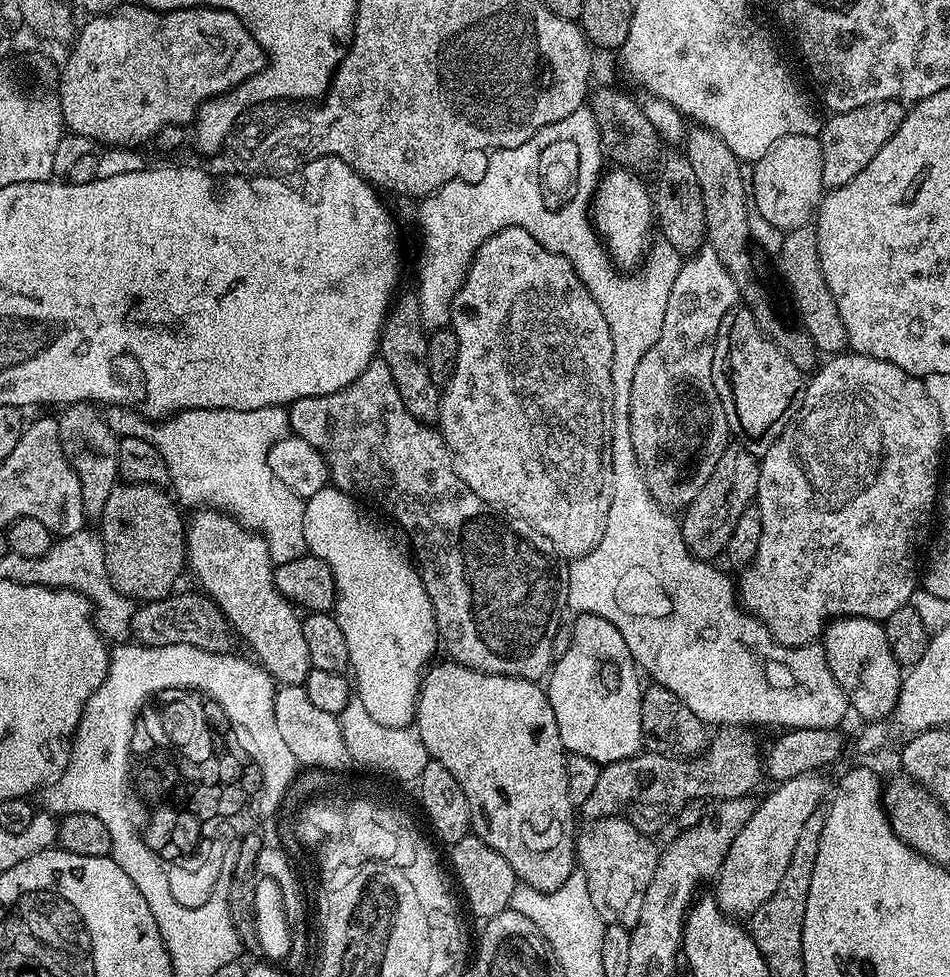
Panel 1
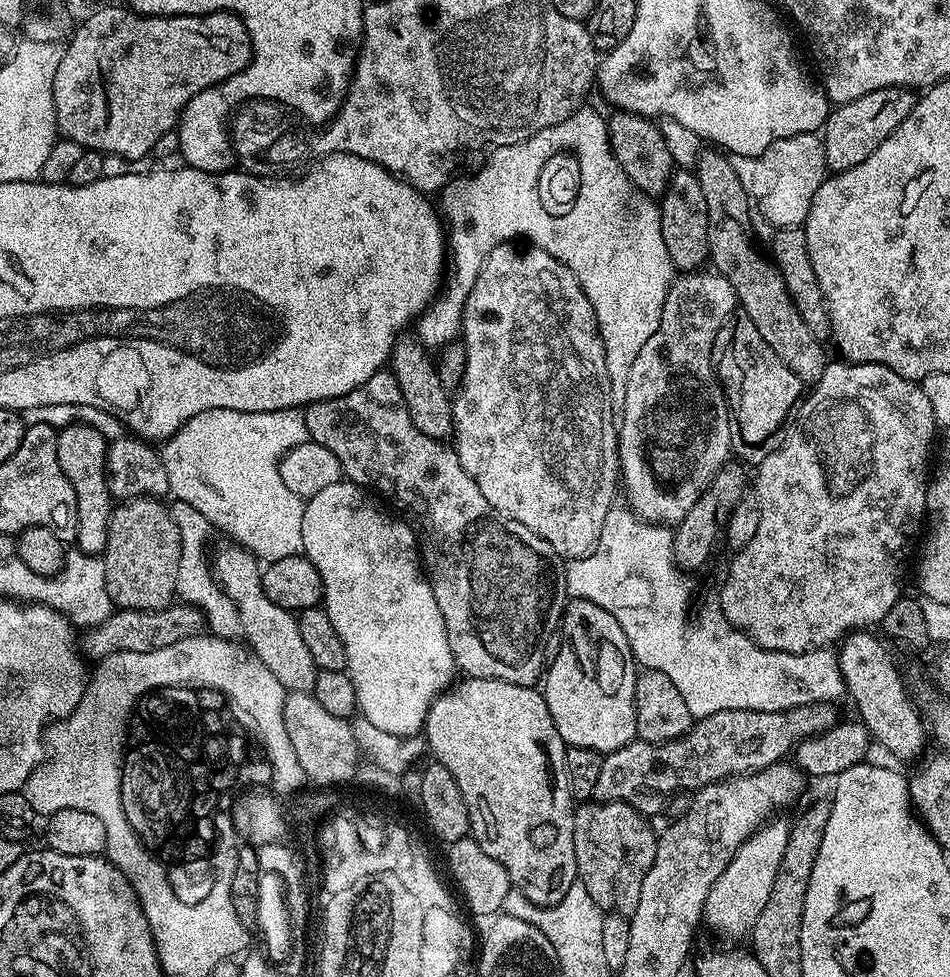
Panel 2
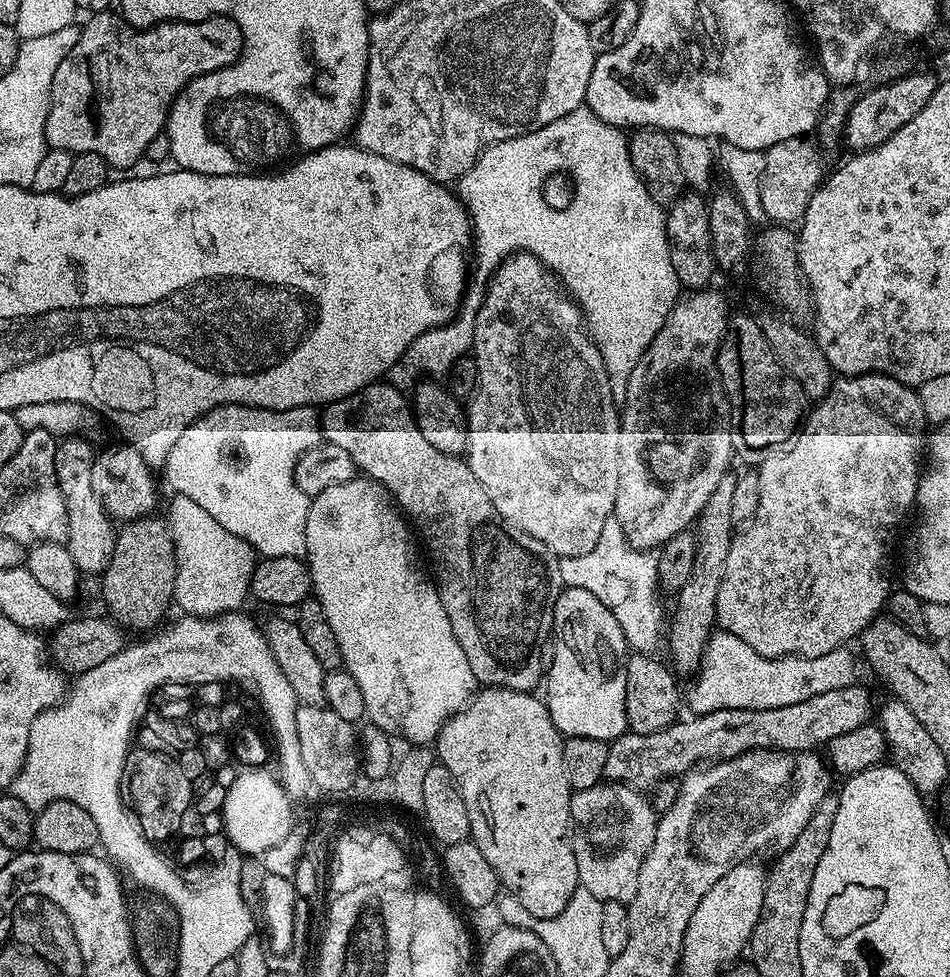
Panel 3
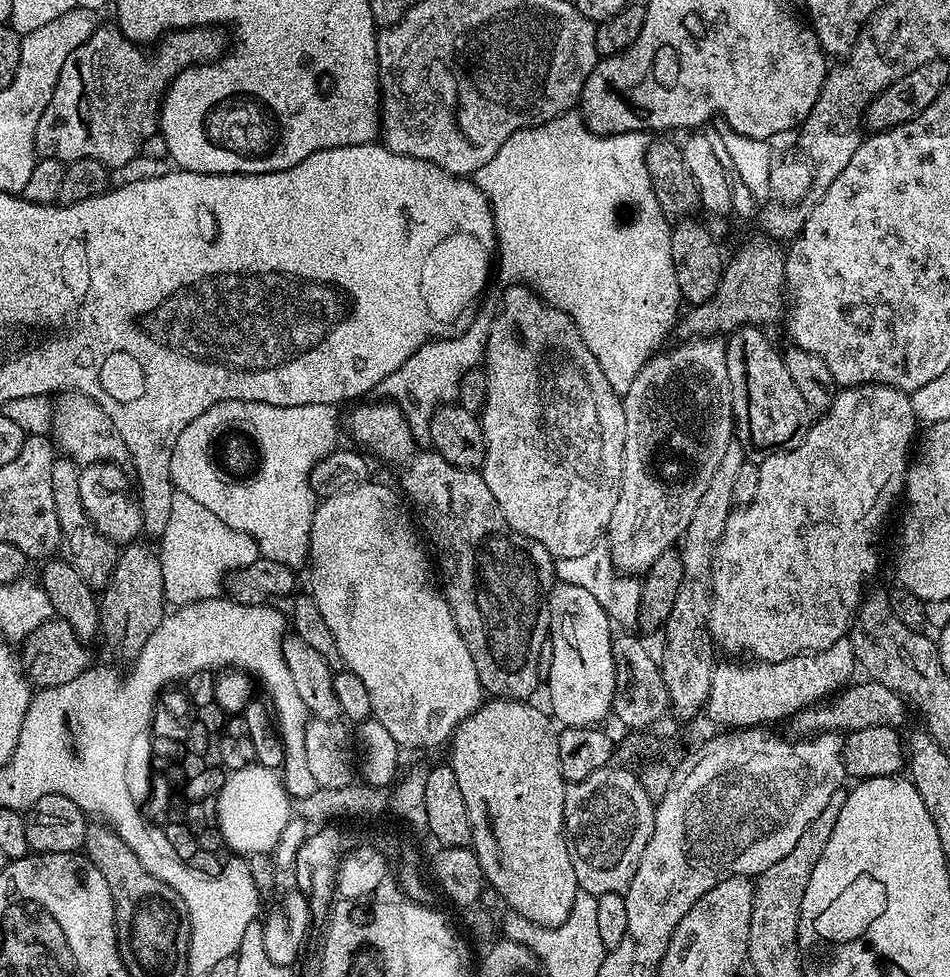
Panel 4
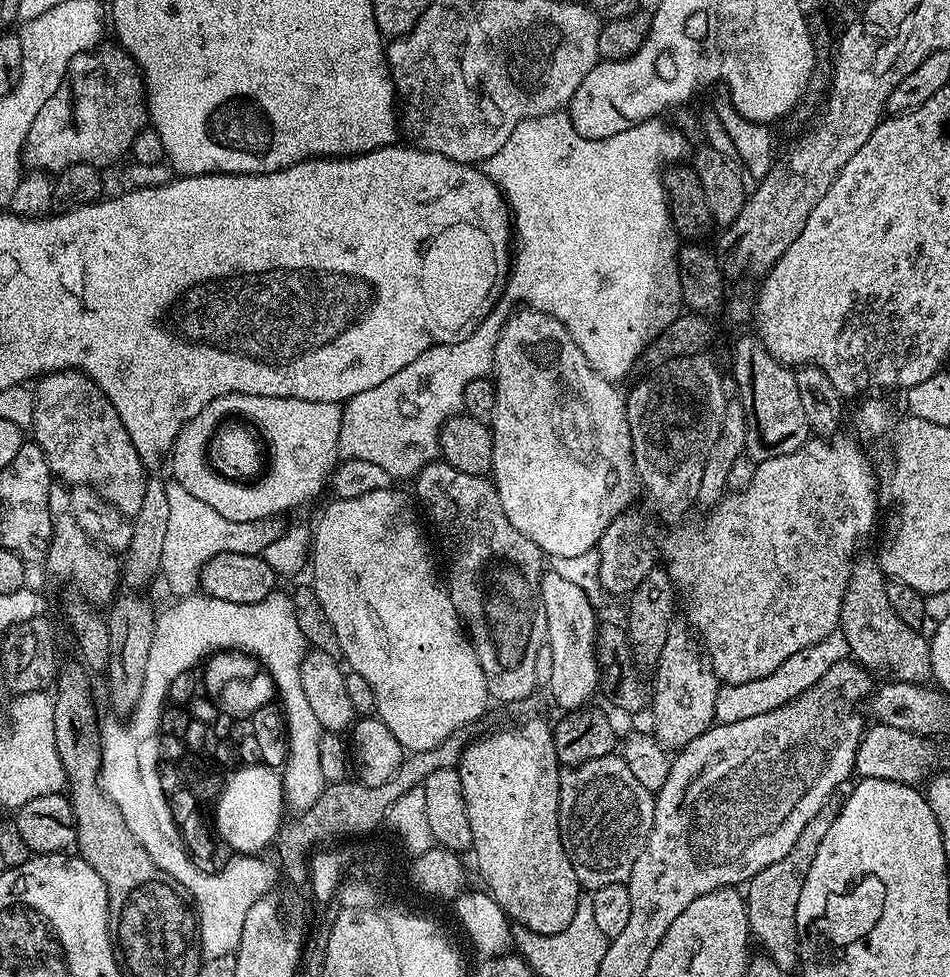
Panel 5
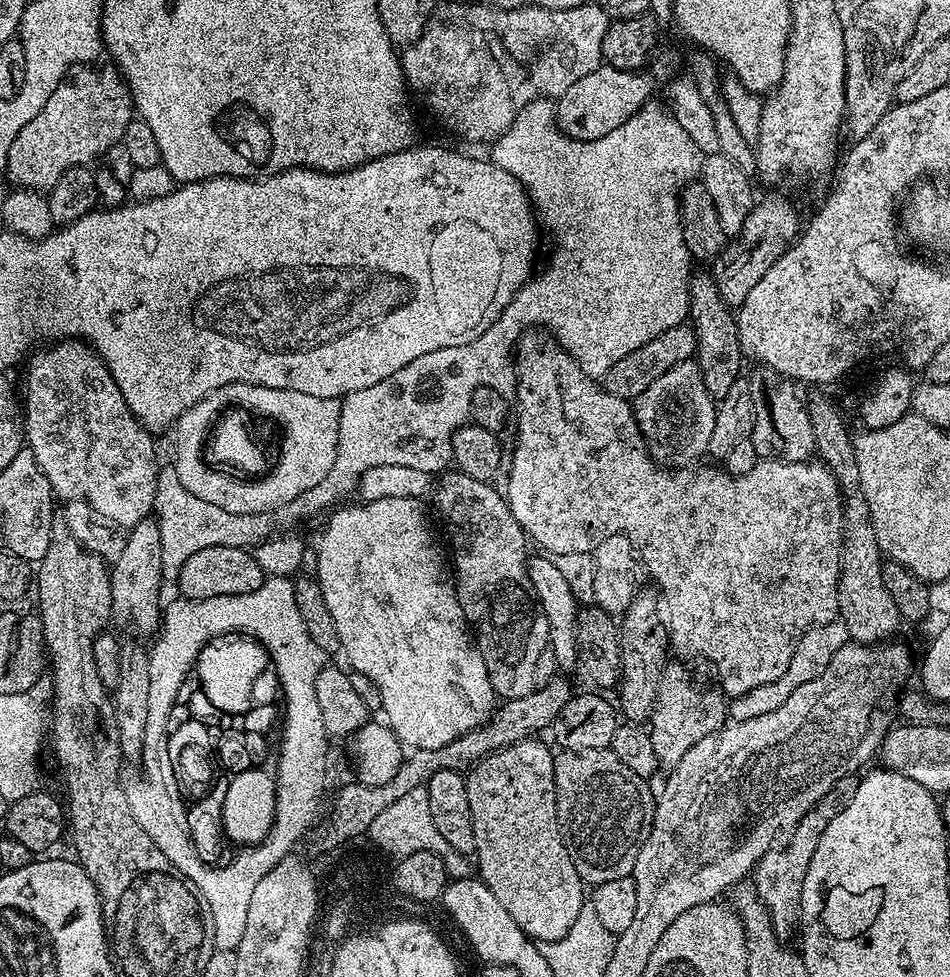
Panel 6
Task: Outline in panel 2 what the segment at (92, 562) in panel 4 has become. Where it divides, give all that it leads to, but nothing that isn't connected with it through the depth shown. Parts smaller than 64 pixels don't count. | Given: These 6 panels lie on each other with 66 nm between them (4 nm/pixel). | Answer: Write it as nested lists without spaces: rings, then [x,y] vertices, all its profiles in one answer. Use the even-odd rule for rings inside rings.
[[[71,424],[57,431],[58,466],[62,466],[62,474],[70,478],[70,486],[74,486],[74,498],[78,498],[78,526],[76,527],[75,547],[92,556],[100,556],[108,541],[110,518],[114,507],[114,497],[108,489],[106,470],[106,454],[108,441],[94,430],[94,426]]]

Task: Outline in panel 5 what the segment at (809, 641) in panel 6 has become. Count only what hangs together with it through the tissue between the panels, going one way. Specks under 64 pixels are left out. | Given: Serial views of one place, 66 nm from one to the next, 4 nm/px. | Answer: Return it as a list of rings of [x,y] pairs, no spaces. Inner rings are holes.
[[[837,630],[822,638],[822,642],[798,650],[798,654],[793,654],[786,662],[782,662],[782,666],[774,670],[774,674],[766,674],[766,678],[741,684],[724,684],[716,703],[717,721],[729,724],[742,722],[742,718],[754,718],[757,714],[770,714],[770,710],[778,710],[780,706],[786,706],[791,700],[810,690],[832,666],[849,659],[849,656],[846,638]]]

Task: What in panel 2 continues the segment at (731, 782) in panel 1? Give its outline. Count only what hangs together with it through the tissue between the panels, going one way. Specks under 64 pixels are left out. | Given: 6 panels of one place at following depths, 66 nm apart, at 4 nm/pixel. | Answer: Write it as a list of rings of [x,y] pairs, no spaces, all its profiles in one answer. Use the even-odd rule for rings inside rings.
[[[835,703],[807,704],[785,712],[758,710],[720,710],[699,717],[685,736],[665,744],[651,744],[634,739],[626,746],[607,753],[592,791],[597,801],[620,800],[646,818],[653,818],[666,808],[669,794],[699,790],[731,776],[747,776],[772,764],[779,764],[803,740],[809,740],[838,723]]]

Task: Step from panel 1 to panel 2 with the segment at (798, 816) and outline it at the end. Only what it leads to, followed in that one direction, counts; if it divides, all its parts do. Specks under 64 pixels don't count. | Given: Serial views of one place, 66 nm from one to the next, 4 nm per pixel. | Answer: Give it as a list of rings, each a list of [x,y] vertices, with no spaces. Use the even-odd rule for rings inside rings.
[[[773,819],[759,828],[746,841],[736,856],[718,874],[718,882],[710,886],[710,894],[706,894],[703,923],[709,924],[720,936],[744,936],[751,933],[754,922],[758,922],[758,914],[770,899],[770,890],[774,890],[774,878],[778,878],[778,870],[782,866],[782,854],[786,854],[786,842],[790,831],[789,821]]]

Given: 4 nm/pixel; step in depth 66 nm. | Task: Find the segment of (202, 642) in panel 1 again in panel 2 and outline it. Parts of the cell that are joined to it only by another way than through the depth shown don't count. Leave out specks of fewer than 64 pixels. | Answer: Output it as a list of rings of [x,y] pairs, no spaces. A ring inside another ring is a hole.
[[[173,602],[167,608],[150,610],[134,610],[125,608],[113,611],[108,619],[87,629],[79,637],[78,648],[89,661],[99,662],[115,652],[149,652],[162,650],[162,646],[170,646],[184,636],[195,636],[206,628],[204,616],[193,604]]]

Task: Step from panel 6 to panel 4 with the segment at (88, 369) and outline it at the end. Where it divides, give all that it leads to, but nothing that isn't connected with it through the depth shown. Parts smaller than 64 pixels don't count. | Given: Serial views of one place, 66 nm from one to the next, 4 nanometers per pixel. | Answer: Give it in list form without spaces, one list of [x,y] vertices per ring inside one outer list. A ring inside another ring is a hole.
[[[61,392],[55,397],[50,436],[55,447],[67,459],[76,461],[80,466],[128,460],[124,439],[110,420],[110,414],[106,414],[98,402],[82,392]]]

